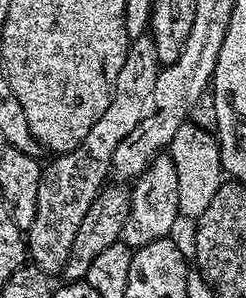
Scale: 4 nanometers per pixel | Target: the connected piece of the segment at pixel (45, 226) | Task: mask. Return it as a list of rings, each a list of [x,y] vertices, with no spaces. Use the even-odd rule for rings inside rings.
[[[148,35],[133,38],[130,50],[126,52],[124,67],[120,67],[120,75],[116,75],[114,94],[108,103],[108,111],[104,111],[104,115],[100,115],[100,119],[96,119],[96,123],[92,123],[92,131],[88,131],[88,135],[84,135],[84,143],[80,143],[80,147],[67,153],[57,154],[53,158],[54,162],[43,168],[40,179],[40,195],[36,199],[36,219],[32,219],[32,227],[25,234],[25,238],[29,260],[47,275],[61,274],[62,269],[68,263],[72,251],[72,239],[76,239],[76,231],[80,231],[80,222],[84,219],[84,211],[88,211],[88,207],[92,207],[92,203],[102,192],[108,181],[106,176],[111,176],[116,147],[120,147],[122,140],[128,135],[132,135],[133,129],[141,121],[148,119],[148,115],[152,115],[159,68],[160,62],[156,55],[154,40]]]

